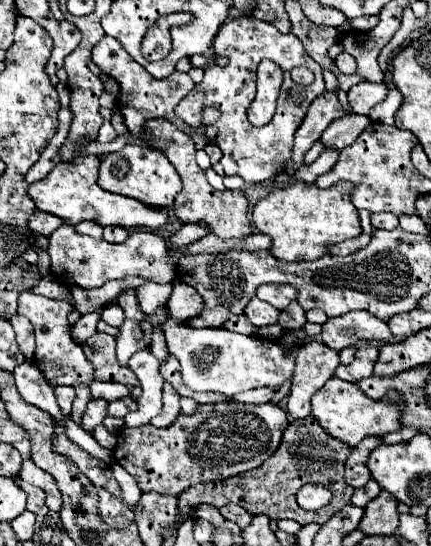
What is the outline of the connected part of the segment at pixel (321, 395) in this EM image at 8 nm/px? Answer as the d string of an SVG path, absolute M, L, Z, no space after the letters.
M333 377L313 395L311 405L313 405L313 411L311 411L313 417L321 421L319 425L323 425L323 429L329 435L345 441L347 445L357 445L369 435L383 437L387 433L395 433L403 429L401 413L405 409L405 403L401 401L401 393L397 393L395 389L387 391L383 399L371 399L355 383L347 383Z

